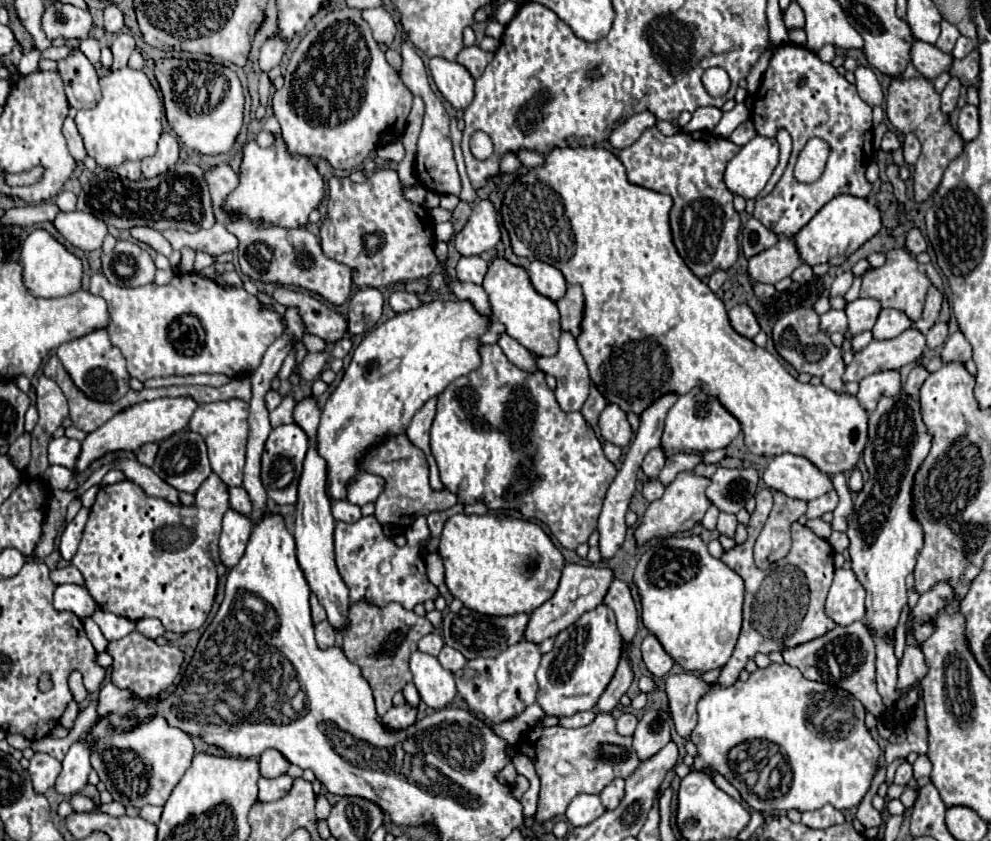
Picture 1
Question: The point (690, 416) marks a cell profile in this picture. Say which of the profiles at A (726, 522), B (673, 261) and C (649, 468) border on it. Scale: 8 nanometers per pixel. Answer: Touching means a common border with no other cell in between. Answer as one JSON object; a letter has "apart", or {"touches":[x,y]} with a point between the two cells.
{"A":"apart","B":{"touches":[718,401]},"C":{"touches":[663,451]}}

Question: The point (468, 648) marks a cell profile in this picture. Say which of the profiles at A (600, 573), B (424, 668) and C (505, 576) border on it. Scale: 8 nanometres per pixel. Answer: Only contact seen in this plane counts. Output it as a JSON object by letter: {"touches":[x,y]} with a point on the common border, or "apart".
{"A":{"touches":[525,627]},"B":"apart","C":{"touches":[493,615]}}

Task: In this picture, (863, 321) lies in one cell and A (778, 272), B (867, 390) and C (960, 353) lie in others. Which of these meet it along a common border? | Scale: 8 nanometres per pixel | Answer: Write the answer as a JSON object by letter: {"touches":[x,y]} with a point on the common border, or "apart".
{"A":"apart","B":"apart","C":"apart"}

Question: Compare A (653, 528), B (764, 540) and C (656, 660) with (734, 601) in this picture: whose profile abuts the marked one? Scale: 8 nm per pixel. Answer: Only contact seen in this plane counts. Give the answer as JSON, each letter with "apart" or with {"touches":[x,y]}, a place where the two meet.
{"A":{"touches":[670,534]},"B":"apart","C":{"touches":[663,647]}}

